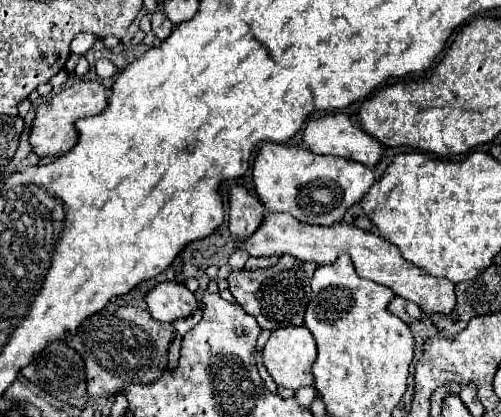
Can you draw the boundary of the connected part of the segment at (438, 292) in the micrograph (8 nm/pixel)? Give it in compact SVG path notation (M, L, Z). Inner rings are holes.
M268 213L264 217L264 223L260 225L260 229L252 237L242 241L240 249L246 249L252 257L270 257L270 255L288 253L288 255L294 255L302 261L314 261L318 265L332 263L338 257L338 253L346 253L352 259L356 273L360 277L372 279L374 283L388 285L392 291L396 291L398 297L410 299L416 305L420 305L420 309L424 313L448 315L448 313L452 313L452 309L456 305L456 293L454 293L452 281L434 279L424 269L406 261L396 245L392 245L390 241L382 239L376 233L362 231L354 225L334 223L330 227L314 227L314 225L300 223L298 219L294 219L286 213Z

